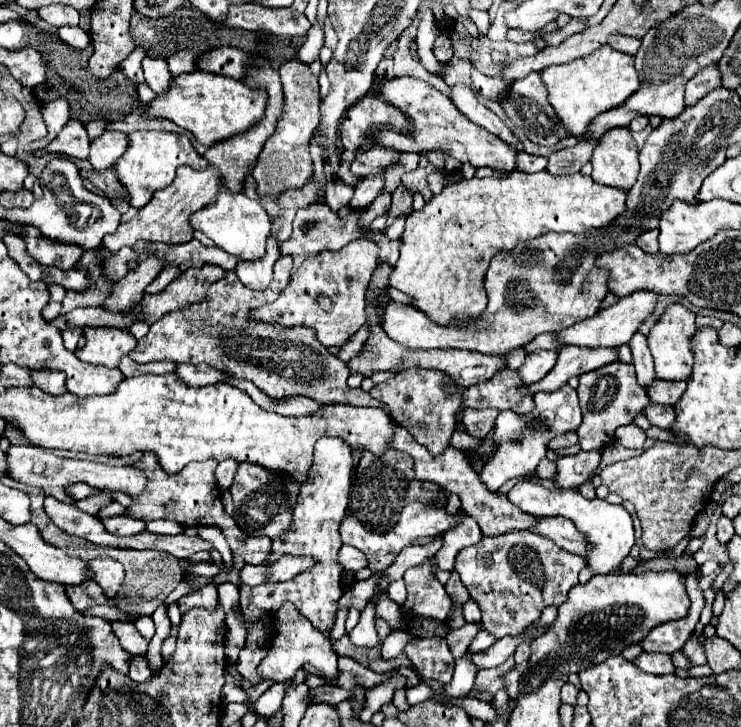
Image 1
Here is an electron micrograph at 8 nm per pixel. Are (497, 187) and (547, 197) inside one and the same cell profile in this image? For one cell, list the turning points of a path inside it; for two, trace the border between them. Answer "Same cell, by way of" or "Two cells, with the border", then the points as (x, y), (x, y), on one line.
Same cell, by way of (519, 208)

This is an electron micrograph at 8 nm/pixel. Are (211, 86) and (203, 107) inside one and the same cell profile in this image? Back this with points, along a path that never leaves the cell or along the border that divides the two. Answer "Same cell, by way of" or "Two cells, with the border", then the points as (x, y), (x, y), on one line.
Same cell, by way of (209, 96)

